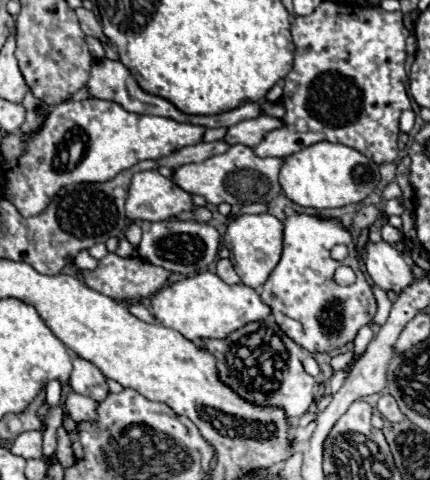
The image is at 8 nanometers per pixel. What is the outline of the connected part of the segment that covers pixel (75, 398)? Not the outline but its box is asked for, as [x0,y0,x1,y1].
[66,392,98,424]

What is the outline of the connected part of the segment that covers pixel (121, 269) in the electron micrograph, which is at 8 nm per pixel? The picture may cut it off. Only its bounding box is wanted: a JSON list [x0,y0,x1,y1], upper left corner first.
[80,254,170,302]

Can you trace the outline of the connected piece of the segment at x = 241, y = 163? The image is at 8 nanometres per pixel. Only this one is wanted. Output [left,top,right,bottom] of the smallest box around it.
[172,144,282,206]

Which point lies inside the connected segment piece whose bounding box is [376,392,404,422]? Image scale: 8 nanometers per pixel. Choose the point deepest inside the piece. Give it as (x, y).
(387, 405)

